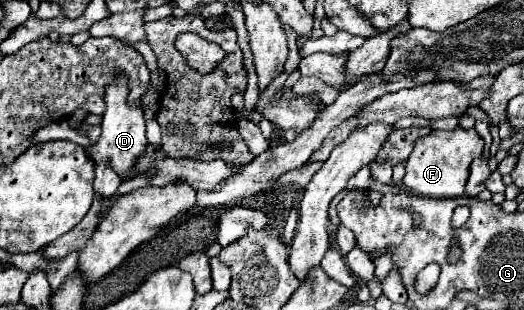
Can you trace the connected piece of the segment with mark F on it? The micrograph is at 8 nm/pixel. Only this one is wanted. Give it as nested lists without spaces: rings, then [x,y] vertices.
[[[475,128],[463,130],[433,130],[429,136],[417,138],[413,152],[407,158],[407,172],[403,184],[419,196],[427,198],[457,198],[465,192],[469,166],[475,158],[483,154],[483,138],[477,134]]]

